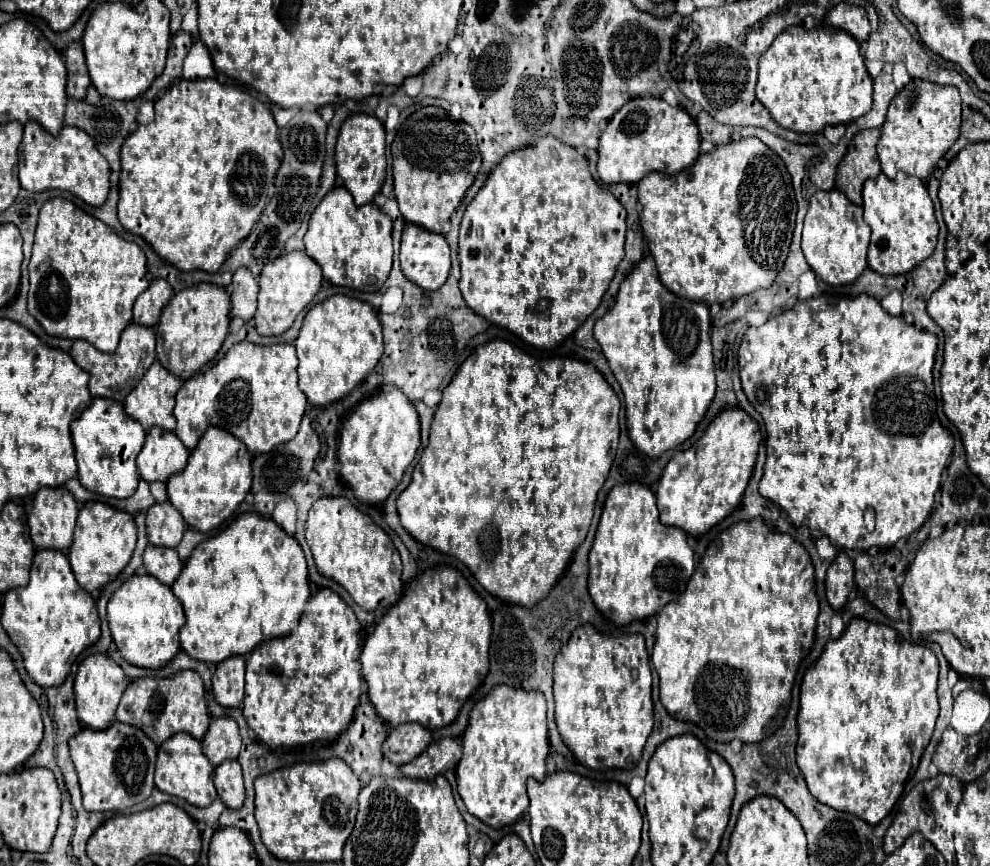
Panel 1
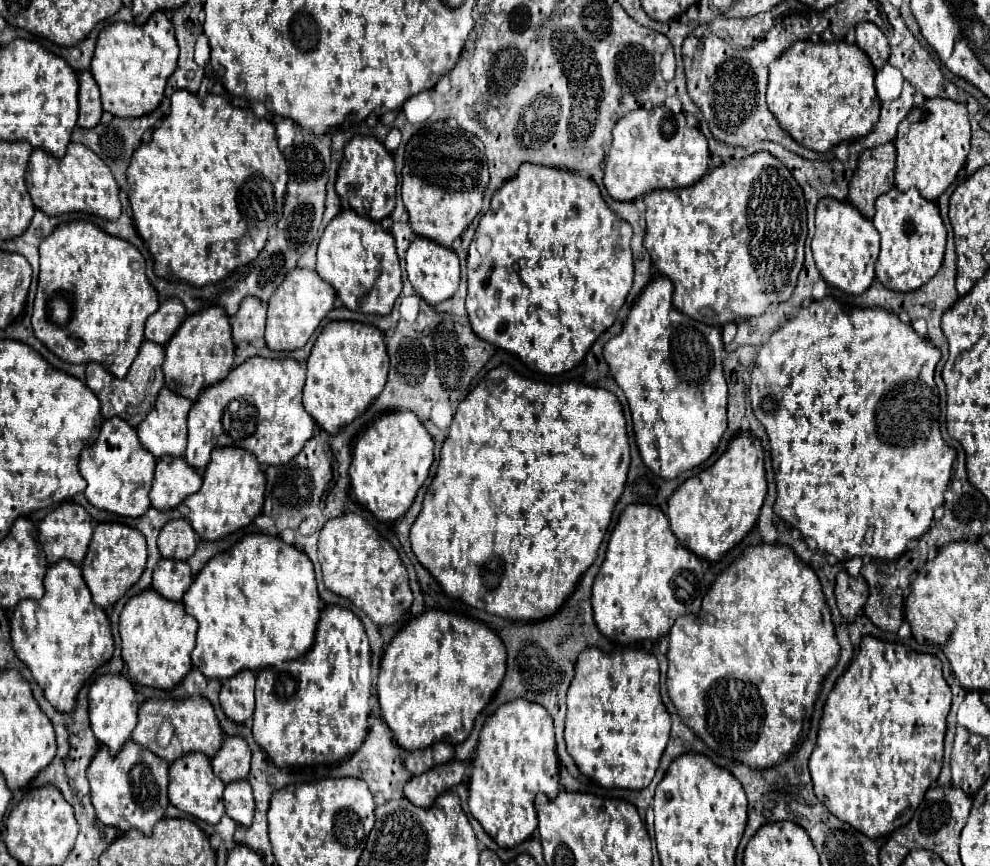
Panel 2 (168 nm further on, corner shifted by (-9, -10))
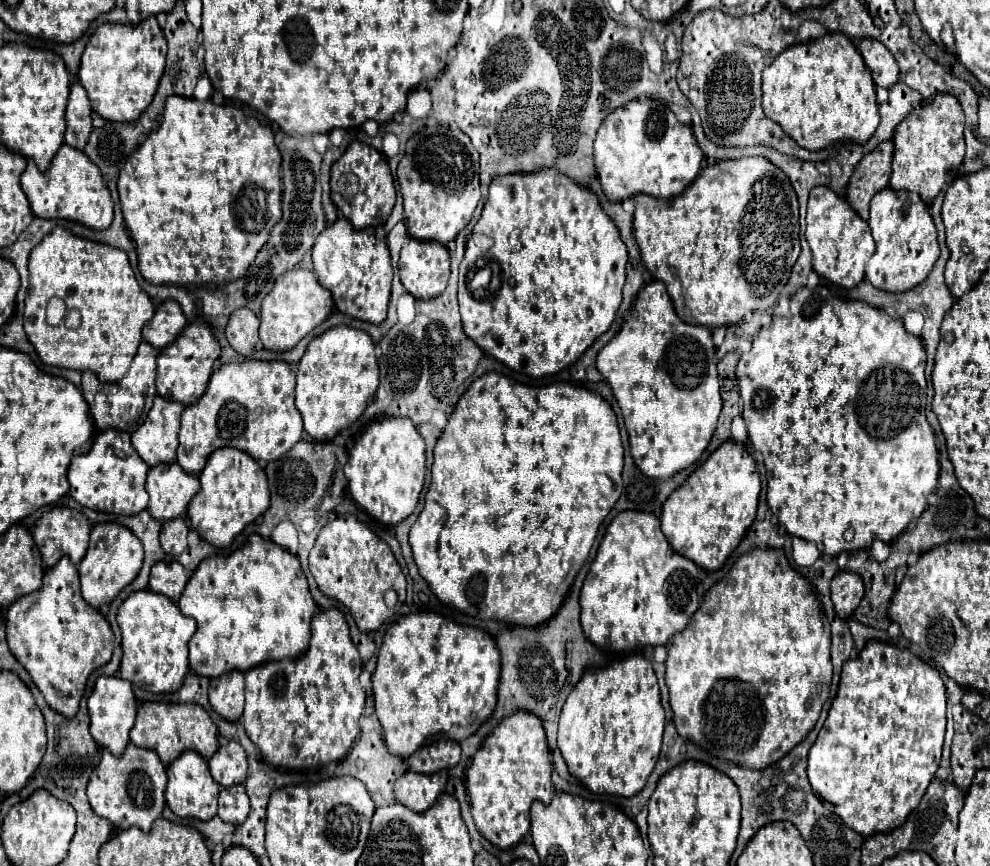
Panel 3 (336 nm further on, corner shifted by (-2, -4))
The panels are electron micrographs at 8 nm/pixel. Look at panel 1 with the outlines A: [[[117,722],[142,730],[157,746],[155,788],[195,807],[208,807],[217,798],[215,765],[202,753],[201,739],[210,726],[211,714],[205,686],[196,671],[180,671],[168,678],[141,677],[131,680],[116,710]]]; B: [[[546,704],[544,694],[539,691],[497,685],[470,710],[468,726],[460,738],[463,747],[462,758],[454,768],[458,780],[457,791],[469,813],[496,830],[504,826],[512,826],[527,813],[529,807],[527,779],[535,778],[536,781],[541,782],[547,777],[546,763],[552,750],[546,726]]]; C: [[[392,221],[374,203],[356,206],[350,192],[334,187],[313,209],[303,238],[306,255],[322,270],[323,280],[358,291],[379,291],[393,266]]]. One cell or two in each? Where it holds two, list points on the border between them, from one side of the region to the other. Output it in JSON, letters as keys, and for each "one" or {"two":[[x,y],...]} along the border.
{"A":{"two":[[200,742],[186,732],[176,732],[157,746]]},"B":"one","C":"one"}

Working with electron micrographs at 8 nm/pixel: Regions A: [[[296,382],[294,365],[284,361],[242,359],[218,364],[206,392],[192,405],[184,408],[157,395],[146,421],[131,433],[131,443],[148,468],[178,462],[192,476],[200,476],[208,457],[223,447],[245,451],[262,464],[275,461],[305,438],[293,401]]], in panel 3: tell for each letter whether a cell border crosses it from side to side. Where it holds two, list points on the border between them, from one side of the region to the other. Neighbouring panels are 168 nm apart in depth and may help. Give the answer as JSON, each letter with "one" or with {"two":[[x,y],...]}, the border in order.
{"A":{"two":[[185,408],[180,416],[176,450],[177,461]]}}

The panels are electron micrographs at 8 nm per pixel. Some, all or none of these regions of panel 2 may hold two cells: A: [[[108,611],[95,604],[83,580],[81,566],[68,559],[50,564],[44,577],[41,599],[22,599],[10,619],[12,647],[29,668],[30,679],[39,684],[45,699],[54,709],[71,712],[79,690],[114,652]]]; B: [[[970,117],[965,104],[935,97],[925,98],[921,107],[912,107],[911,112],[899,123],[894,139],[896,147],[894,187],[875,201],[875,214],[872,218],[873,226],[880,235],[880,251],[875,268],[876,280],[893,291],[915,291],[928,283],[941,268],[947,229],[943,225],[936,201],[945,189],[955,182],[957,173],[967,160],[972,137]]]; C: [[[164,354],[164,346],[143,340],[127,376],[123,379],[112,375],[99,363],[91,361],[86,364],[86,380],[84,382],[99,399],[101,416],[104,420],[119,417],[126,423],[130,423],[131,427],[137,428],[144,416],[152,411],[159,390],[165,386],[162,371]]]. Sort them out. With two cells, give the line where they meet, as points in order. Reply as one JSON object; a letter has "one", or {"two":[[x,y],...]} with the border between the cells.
{"A":"one","B":{"two":[[894,187],[896,186],[900,190],[914,187],[924,198],[935,202]]},"C":"one"}

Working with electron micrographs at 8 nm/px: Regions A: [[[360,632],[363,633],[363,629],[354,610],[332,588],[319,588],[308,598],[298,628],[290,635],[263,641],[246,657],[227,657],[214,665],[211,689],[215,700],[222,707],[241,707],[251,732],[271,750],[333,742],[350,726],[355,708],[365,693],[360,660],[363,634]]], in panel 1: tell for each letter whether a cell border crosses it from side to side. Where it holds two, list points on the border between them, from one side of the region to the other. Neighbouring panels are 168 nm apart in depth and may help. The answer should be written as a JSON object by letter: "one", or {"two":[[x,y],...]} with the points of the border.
{"A":{"two":[[246,657],[244,659],[244,694],[240,706]]}}

